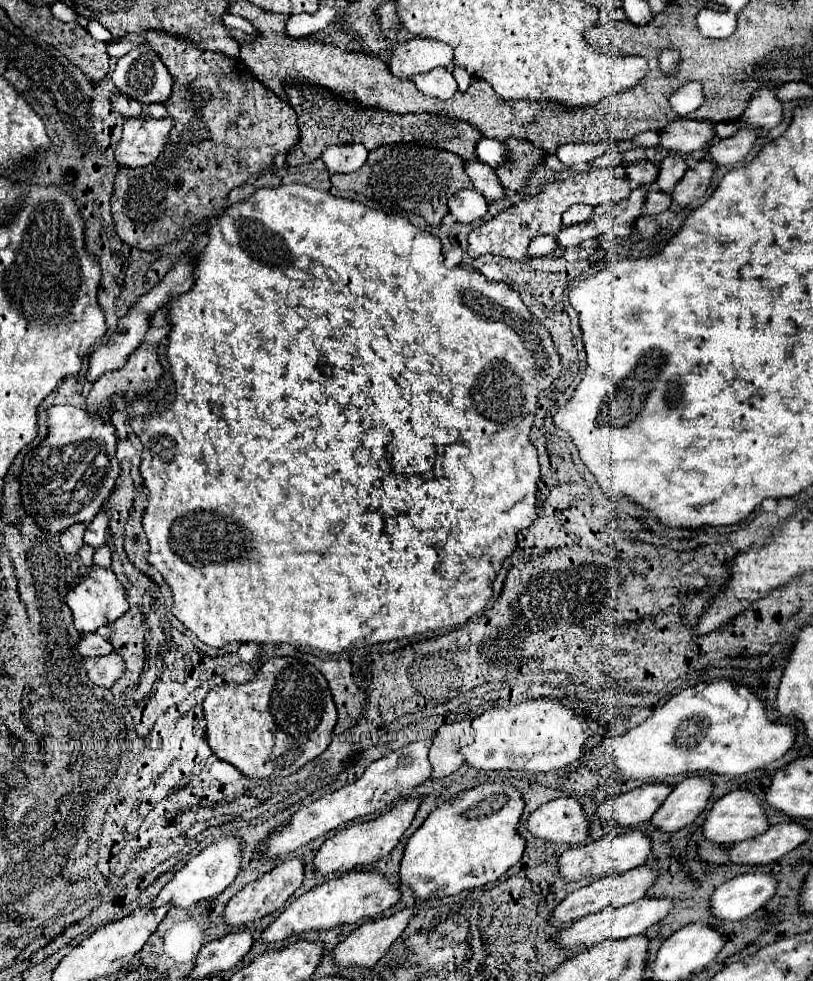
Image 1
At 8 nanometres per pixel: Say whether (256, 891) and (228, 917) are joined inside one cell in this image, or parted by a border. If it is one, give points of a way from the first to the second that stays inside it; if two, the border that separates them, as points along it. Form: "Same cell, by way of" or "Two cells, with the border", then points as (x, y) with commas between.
Same cell, by way of (245, 916)

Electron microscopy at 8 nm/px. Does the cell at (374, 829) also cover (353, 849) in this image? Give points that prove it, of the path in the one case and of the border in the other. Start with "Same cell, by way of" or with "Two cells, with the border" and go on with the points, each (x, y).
Same cell, by way of (363, 837)

